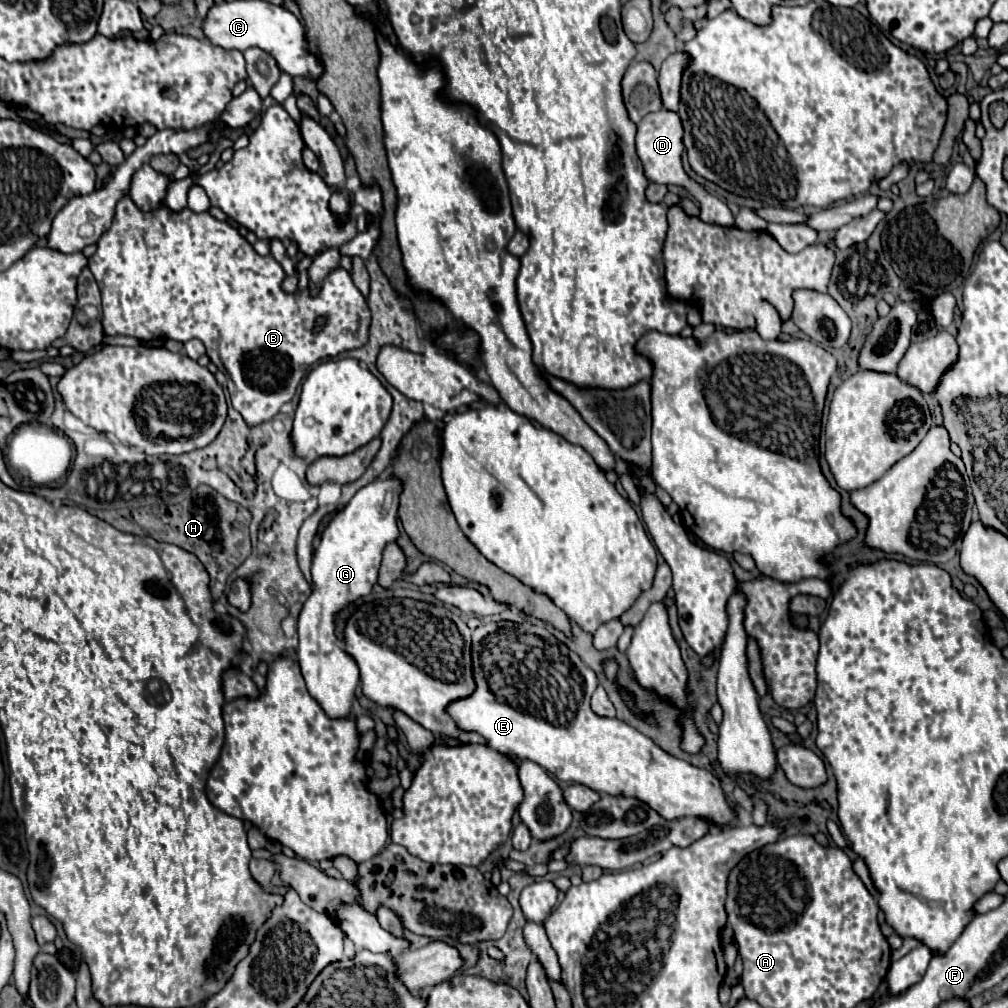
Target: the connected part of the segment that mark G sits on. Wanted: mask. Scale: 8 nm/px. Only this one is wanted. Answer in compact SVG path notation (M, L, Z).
M389 476L387 480L377 478L375 482L363 486L323 530L321 542L313 554L313 592L299 614L297 660L311 696L331 718L343 718L351 714L353 694L359 684L357 662L351 658L351 654L347 654L343 646L337 644L335 616L347 604L353 604L355 600L371 592L377 582L383 548L387 542L393 542L399 536L397 512L391 508L387 516L381 516L381 506L387 498L387 492L399 496L401 482Z

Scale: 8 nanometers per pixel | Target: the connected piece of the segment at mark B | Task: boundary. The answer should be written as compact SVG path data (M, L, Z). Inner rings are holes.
M125 194L117 202L111 228L99 238L97 252L89 258L89 270L101 288L103 332L107 336L133 336L141 340L171 338L179 342L199 338L207 346L211 362L233 380L235 394L231 396L231 404L247 426L259 426L271 420L295 396L307 368L341 352L357 350L369 338L371 310L367 310L365 296L343 268L327 276L317 298L311 298L309 290L285 294L281 290L281 280L285 278L281 264L271 256L259 256L233 226L215 220L209 212L197 214L189 208L173 212L167 206L143 212ZM317 316L327 316L327 322L315 336L311 328Z

